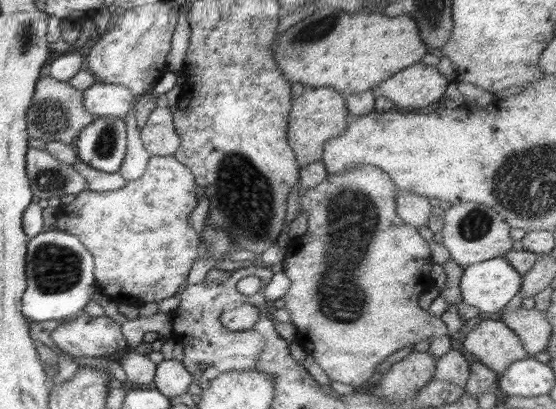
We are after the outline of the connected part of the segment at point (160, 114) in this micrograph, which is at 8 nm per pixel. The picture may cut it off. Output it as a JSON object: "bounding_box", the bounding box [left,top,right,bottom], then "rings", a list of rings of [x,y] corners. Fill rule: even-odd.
{"bounding_box":[140,96,179,156],"rings":[[[163,96],[156,99],[156,108],[140,131],[143,150],[149,156],[173,156],[179,148],[179,137],[172,125],[172,115]]]}

